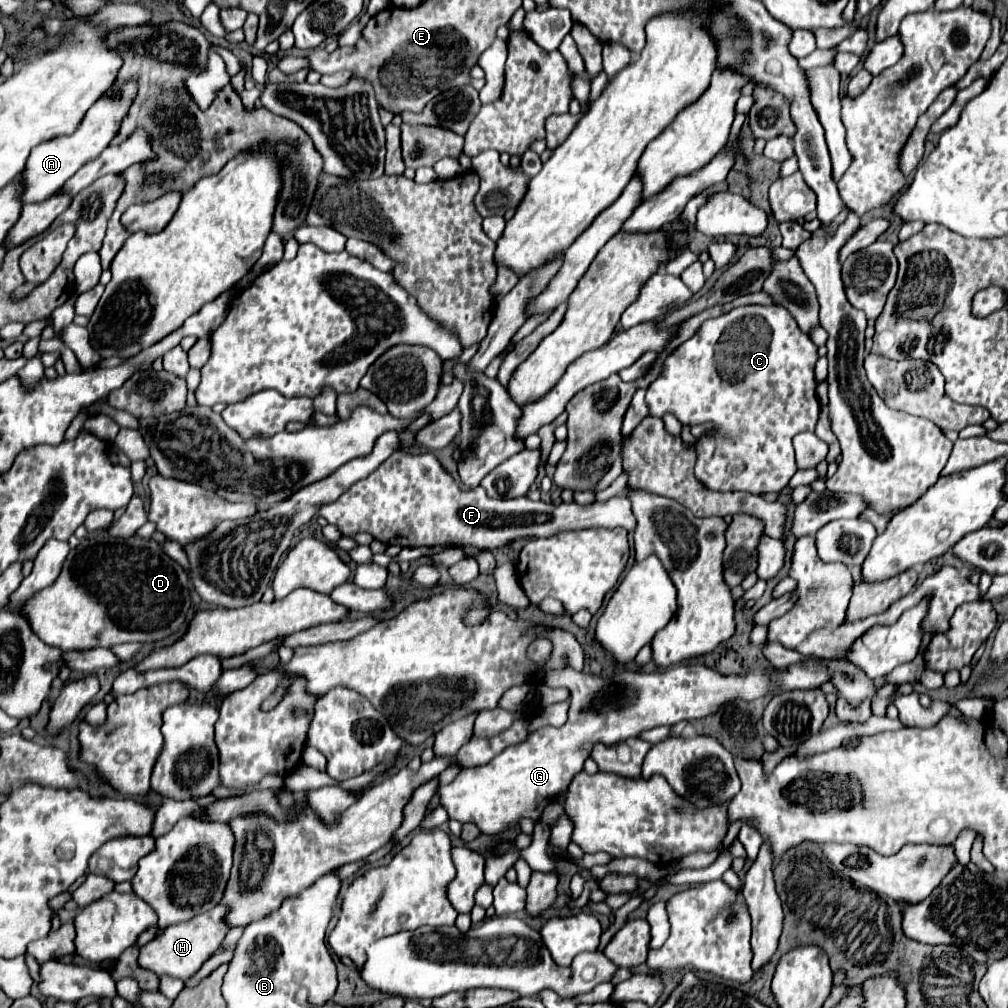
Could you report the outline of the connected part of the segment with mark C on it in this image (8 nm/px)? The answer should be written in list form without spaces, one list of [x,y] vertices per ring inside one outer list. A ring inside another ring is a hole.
[[[745,305],[705,321],[701,329],[663,361],[661,375],[647,389],[649,415],[675,415],[681,425],[713,423],[713,429],[697,439],[695,477],[713,491],[781,491],[797,471],[791,439],[803,431],[815,431],[821,411],[817,399],[817,345],[801,333],[797,321],[781,305]]]

